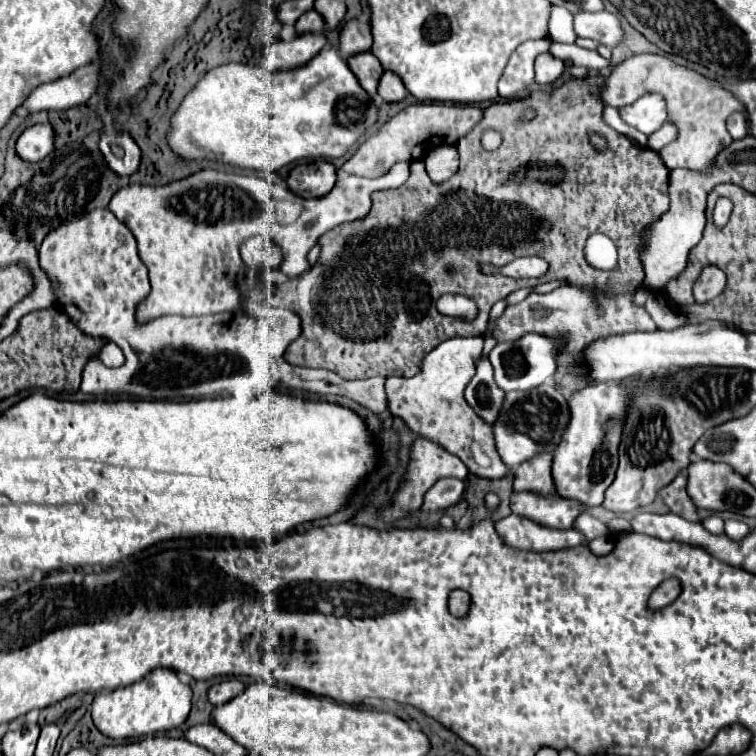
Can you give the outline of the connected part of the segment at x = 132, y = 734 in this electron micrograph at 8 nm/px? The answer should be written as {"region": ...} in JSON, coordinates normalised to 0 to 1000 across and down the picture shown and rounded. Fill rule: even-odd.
{"region":[[[208,884],[189,899],[155,910],[144,918],[126,918],[120,929],[120,947],[131,968],[144,976],[181,976],[205,968],[218,968],[234,963],[245,955],[253,939],[253,910],[242,905],[231,886]]]}

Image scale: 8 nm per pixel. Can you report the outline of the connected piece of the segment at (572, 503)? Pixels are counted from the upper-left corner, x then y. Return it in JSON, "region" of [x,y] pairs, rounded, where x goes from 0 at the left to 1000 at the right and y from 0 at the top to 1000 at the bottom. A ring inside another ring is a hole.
{"region":[[[679,651],[676,675],[692,685],[729,698],[755,698],[766,680],[775,673],[763,661],[716,656],[710,651]]]}

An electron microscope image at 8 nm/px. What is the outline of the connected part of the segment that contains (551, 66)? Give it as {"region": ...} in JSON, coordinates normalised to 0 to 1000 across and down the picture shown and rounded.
{"region":[[[713,71],[713,77],[708,77],[708,108],[713,114],[729,114],[745,101],[745,95],[747,87],[739,77],[729,71]]]}

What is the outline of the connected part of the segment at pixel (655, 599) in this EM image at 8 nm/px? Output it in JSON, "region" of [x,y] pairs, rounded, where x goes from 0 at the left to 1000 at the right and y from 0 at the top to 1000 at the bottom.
{"region":[[[888,765],[888,767],[874,770],[858,791],[858,804],[877,804],[880,799],[888,799],[898,788],[898,783],[901,783],[898,767]]]}

